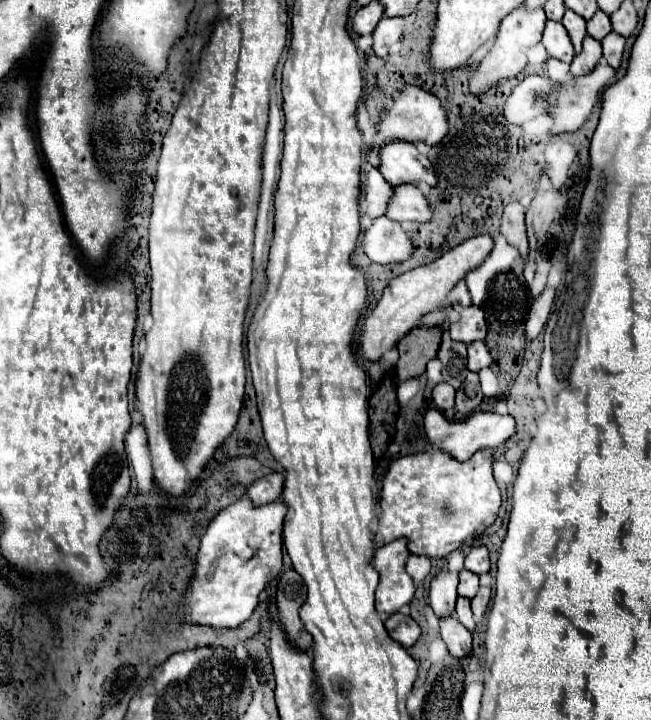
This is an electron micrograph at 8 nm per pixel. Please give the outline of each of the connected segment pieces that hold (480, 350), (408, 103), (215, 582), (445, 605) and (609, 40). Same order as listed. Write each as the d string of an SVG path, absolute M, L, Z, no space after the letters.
M474 342L468 346L468 370L470 372L480 372L482 368L492 366L490 352L484 342Z
M404 84L396 92L396 98L392 100L392 104L388 108L384 108L384 112L380 116L380 130L378 130L378 136L372 144L372 148L368 148L368 162L374 168L378 166L378 146L382 146L382 142L386 138L402 138L408 142L422 140L422 142L434 146L446 136L446 130L448 130L448 122L446 122L446 112L444 112L440 100L434 94L430 94L418 86Z
M272 472L248 486L250 498L230 504L210 522L202 536L196 576L186 596L186 620L214 628L236 628L252 616L258 606L258 596L282 572L282 524L286 504L276 500L282 496L282 486L284 472Z
M438 572L436 578L430 584L430 606L438 618L454 616L456 608L456 588L458 588L458 574L450 572Z
M616 32L608 34L604 40L602 40L602 48L604 48L604 58L606 62L612 66L612 68L620 68L620 62L622 62L622 56L624 56L624 38Z

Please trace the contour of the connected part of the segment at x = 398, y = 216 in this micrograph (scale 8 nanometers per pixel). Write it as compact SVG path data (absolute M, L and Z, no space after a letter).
M412 184L394 186L392 198L386 208L386 216L396 222L428 222L430 220L430 206L424 194Z

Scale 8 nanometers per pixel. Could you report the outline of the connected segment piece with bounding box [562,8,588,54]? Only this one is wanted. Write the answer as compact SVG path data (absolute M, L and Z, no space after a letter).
M568 8L566 14L564 14L564 18L562 18L562 24L564 24L564 28L568 30L568 34L572 38L576 54L580 54L582 52L582 40L588 36L588 32L586 32L586 20Z

